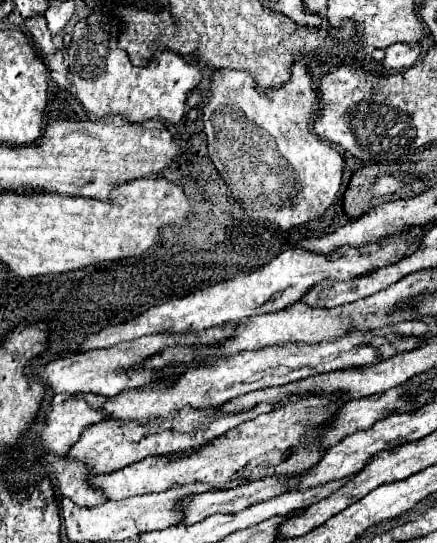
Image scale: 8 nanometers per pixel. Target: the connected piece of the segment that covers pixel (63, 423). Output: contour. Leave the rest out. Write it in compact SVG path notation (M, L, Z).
M80 392L76 396L56 394L46 418L46 428L42 432L44 446L50 452L66 456L68 448L76 444L84 428L112 418L104 416L104 400L108 398L90 392Z

